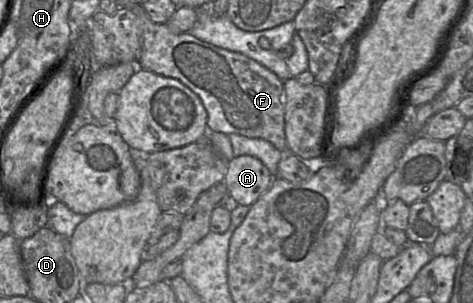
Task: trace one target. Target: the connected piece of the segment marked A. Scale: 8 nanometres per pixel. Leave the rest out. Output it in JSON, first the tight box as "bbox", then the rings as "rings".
{"bbox":[224,155,274,207],"rings":[[[242,155],[227,163],[224,183],[239,205],[250,207],[268,190],[274,178],[258,158]]]}

